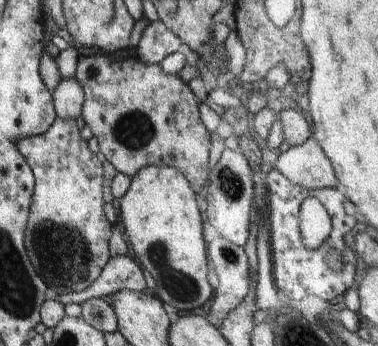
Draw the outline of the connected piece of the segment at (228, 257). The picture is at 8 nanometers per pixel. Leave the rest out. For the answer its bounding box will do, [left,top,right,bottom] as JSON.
[207,235,251,330]

